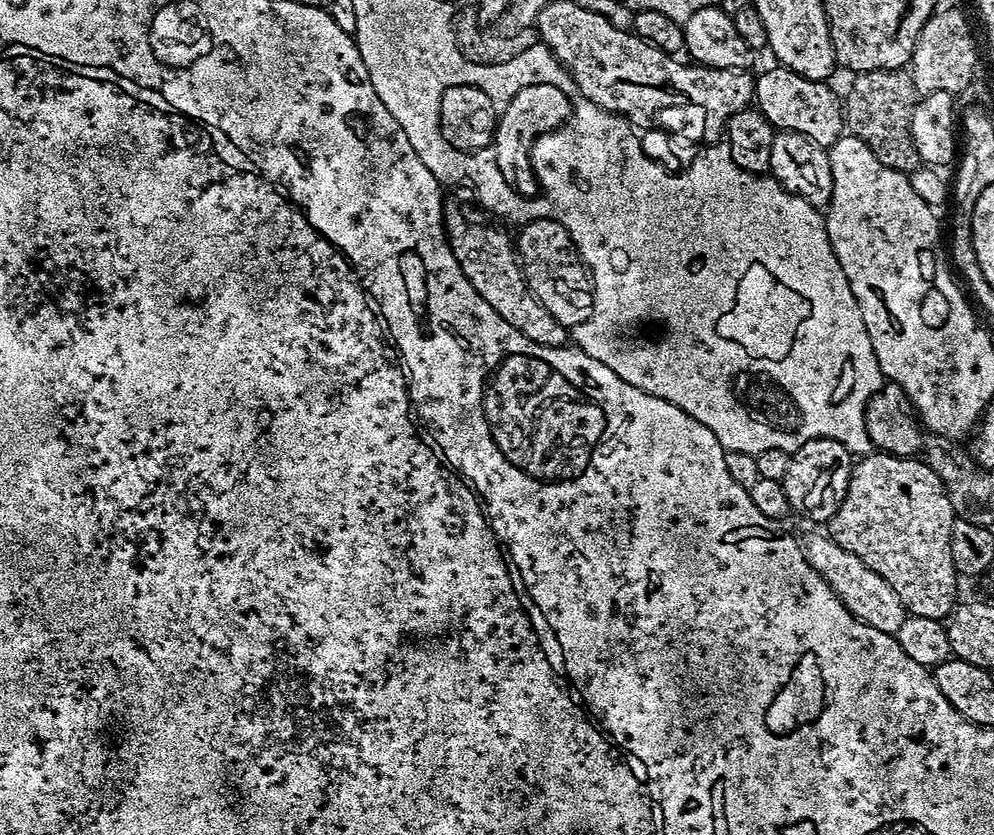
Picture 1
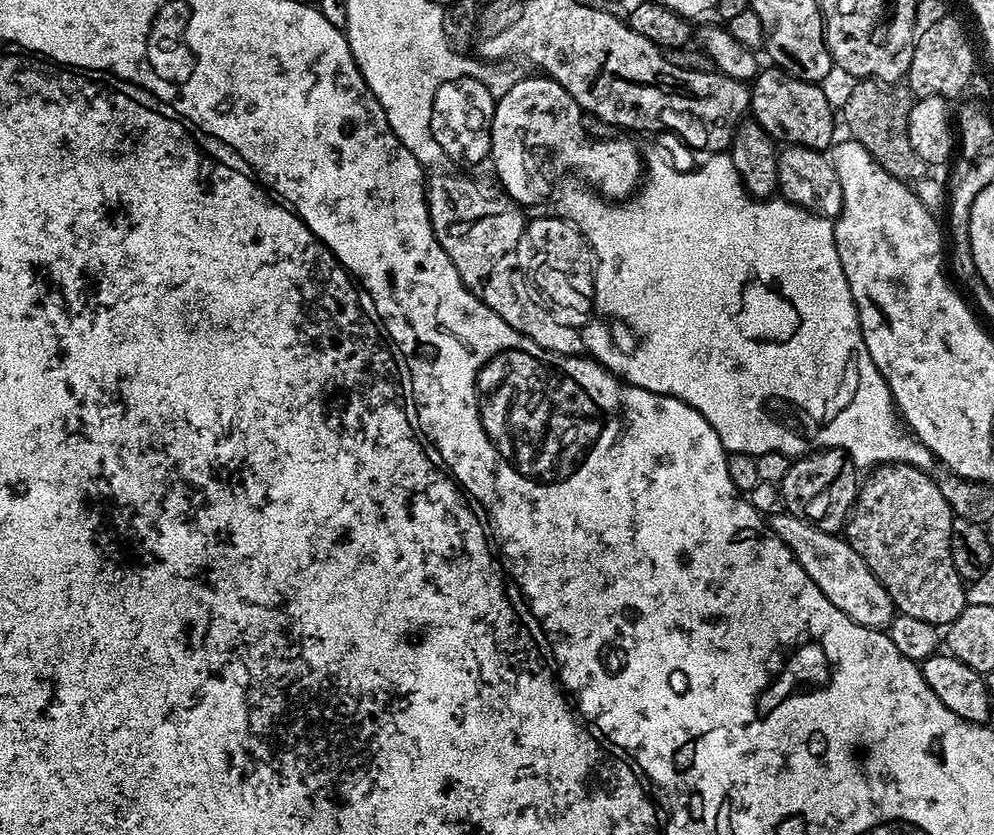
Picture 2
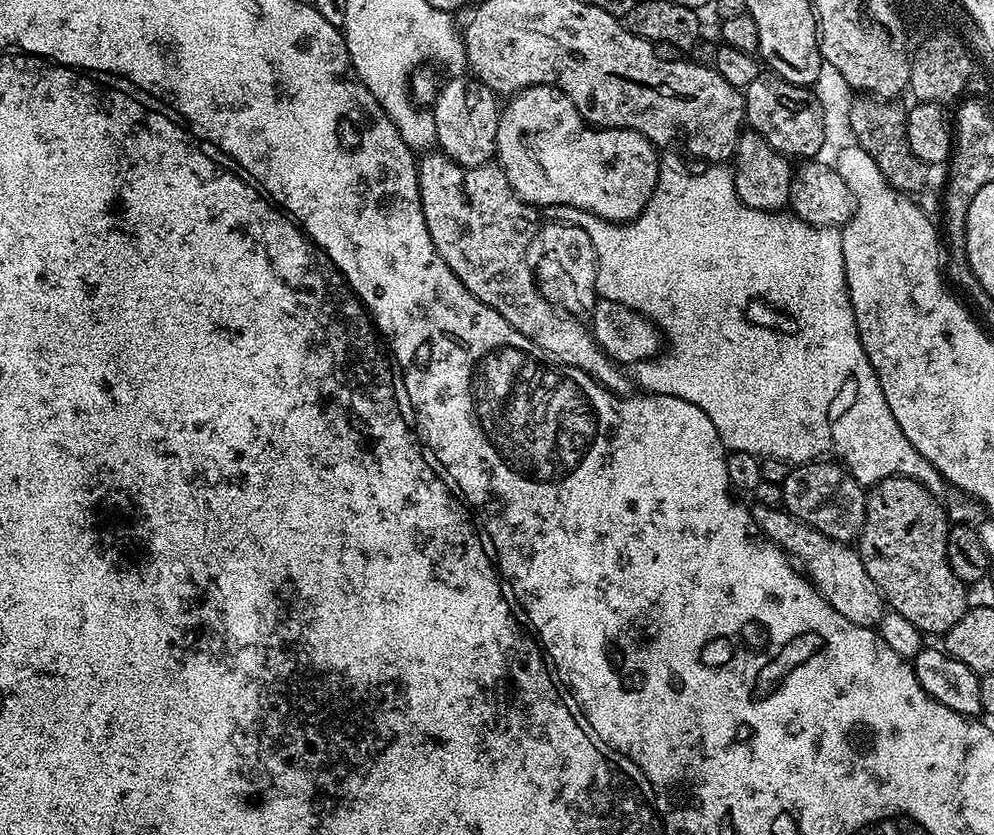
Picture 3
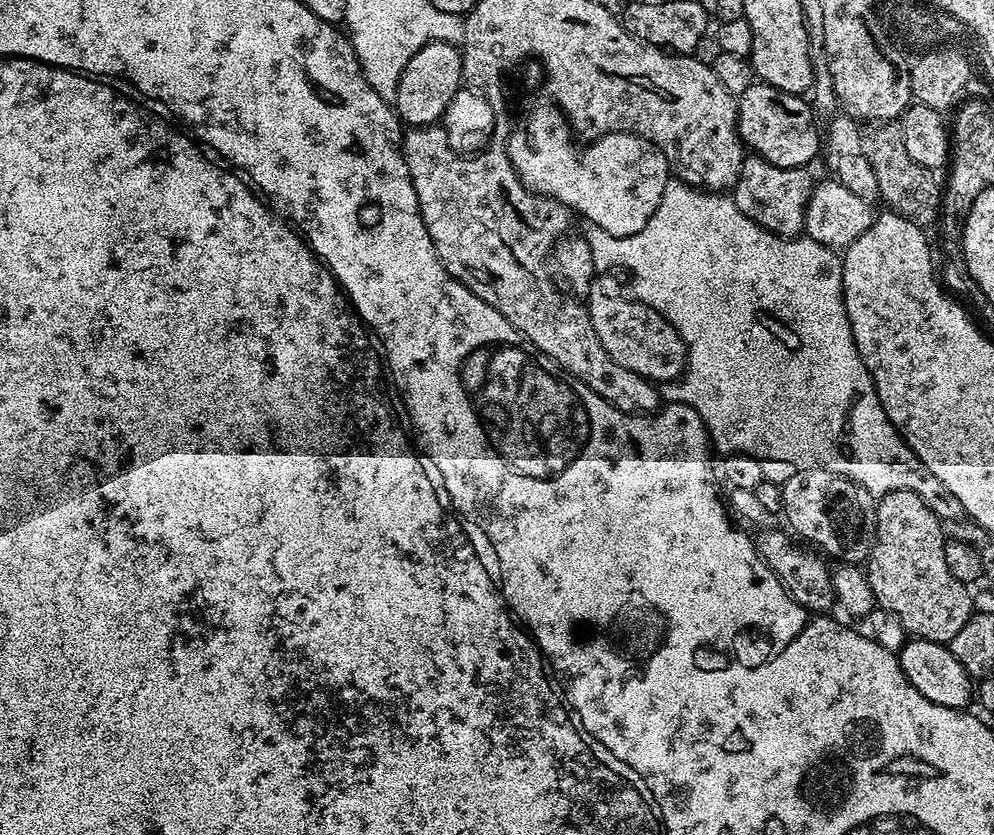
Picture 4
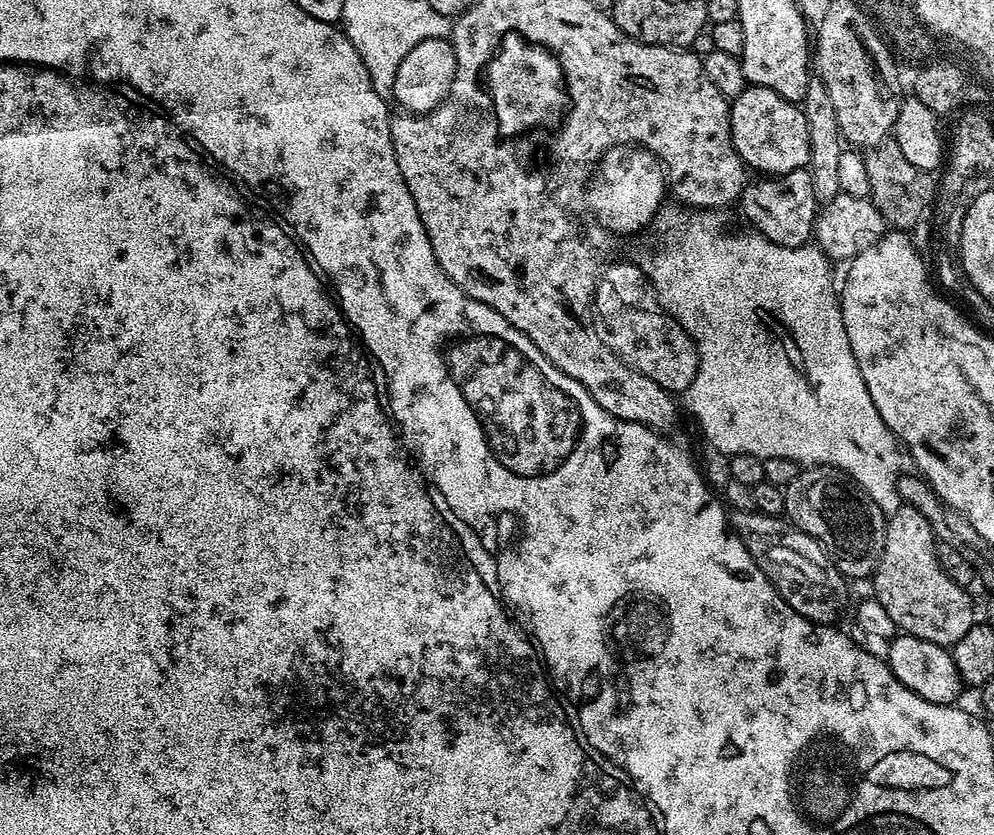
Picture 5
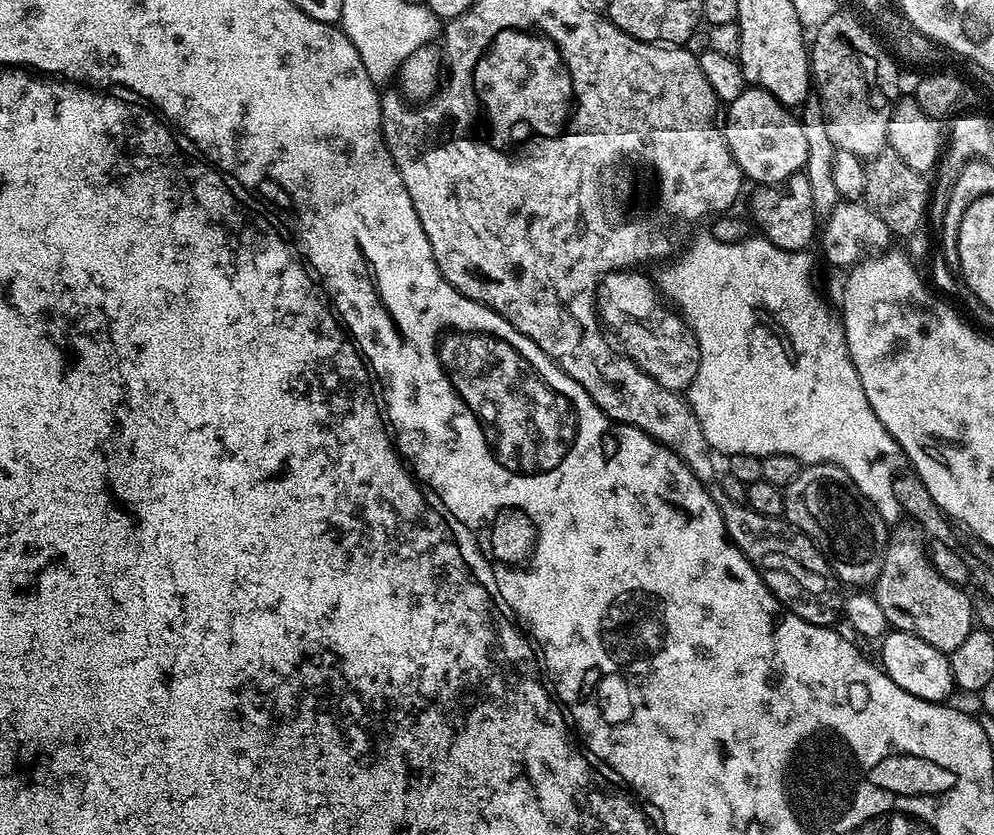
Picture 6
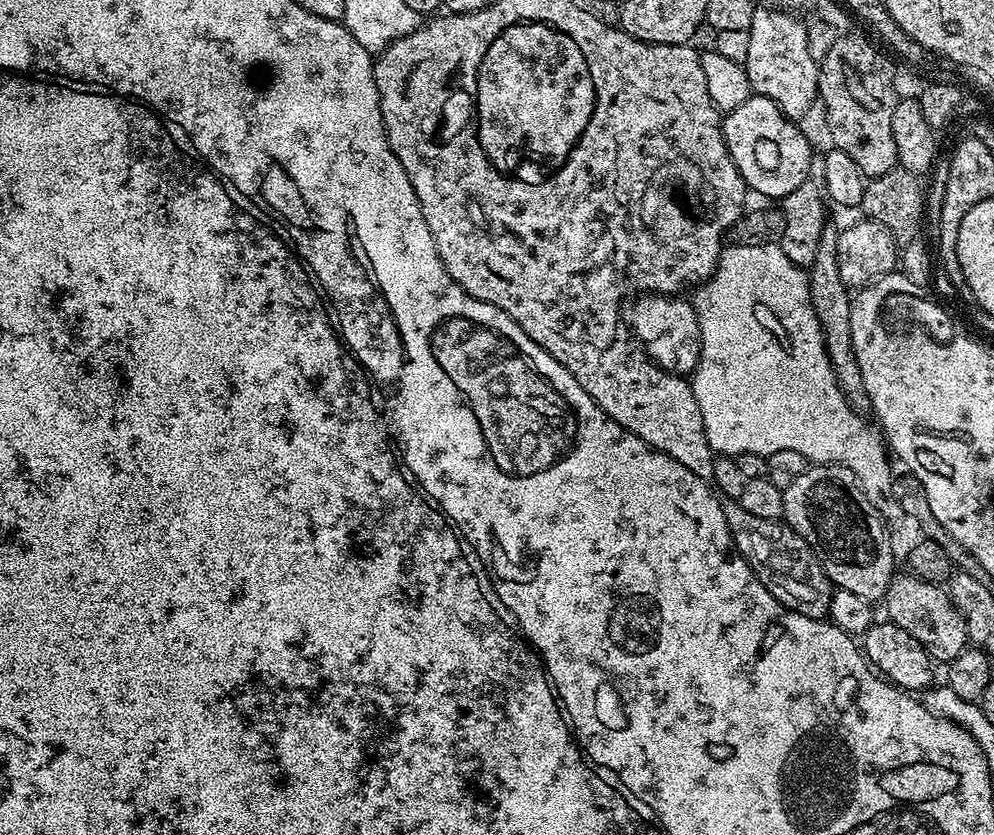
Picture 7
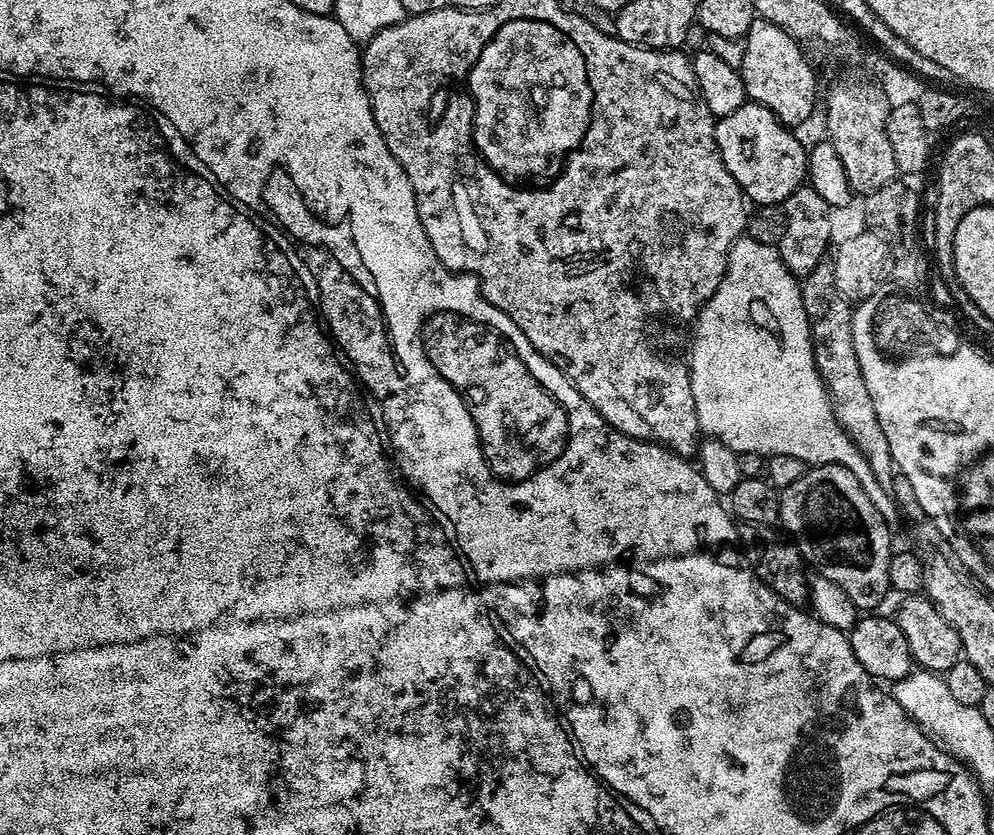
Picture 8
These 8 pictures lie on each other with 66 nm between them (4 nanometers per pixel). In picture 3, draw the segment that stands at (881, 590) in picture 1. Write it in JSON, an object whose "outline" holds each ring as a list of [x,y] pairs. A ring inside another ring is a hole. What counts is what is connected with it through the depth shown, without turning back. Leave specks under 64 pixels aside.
{"outline":[[[753,503],[750,511],[760,531],[803,569],[812,585],[820,592],[821,598],[834,606],[842,618],[863,628],[876,628],[879,625],[886,611],[884,595],[878,586],[874,586],[874,578],[866,574],[866,566],[862,566],[862,558],[855,547],[842,540],[832,540],[826,534],[814,530],[798,517],[791,516],[783,507],[771,508]]]}

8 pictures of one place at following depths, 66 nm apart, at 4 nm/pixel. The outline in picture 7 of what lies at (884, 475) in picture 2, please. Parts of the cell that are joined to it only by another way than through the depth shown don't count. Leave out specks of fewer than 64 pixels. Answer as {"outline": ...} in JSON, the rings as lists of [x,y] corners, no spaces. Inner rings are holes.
{"outline":[[[911,574],[903,575],[893,575],[888,584],[888,592],[882,601],[882,607],[888,611],[887,619],[922,644],[935,663],[947,664],[962,649],[969,647],[967,624],[941,585],[920,580]]]}

